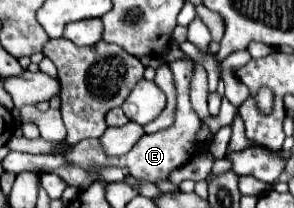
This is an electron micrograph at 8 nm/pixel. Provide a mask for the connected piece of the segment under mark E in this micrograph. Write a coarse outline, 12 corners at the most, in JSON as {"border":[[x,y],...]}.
{"border":[[193,62],[175,74],[173,126],[145,134],[121,164],[137,180],[159,182],[197,152],[201,118],[190,102]]}

